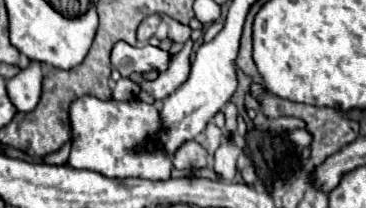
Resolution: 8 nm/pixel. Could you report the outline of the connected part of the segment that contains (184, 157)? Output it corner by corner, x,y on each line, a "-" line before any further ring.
197,141
183,143
177,149
177,155
173,155
173,167
177,169
201,169
205,165
207,165
207,151

